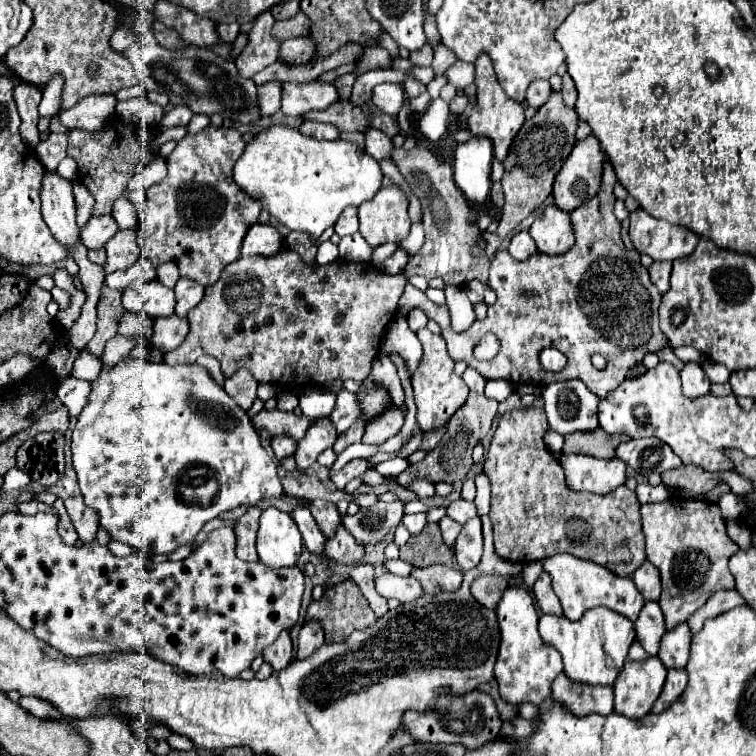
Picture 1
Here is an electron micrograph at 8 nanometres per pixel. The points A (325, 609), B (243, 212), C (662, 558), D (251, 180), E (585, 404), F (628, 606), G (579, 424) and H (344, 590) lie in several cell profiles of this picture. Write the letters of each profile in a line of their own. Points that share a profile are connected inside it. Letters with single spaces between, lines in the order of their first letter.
A H
B
C
D
E G
F

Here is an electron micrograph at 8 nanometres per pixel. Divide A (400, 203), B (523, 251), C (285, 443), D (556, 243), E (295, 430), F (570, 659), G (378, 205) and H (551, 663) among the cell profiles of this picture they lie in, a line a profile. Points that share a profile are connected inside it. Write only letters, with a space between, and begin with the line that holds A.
A G
B
C
D
E
F
H

